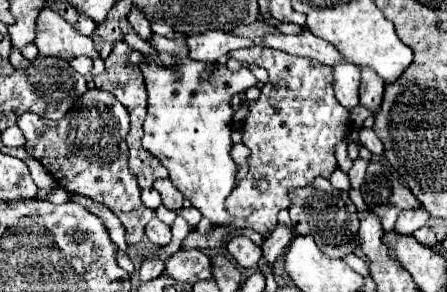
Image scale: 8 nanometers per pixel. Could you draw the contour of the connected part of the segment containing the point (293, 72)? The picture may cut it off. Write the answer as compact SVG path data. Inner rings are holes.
M255 21L251 25L237 25L229 33L235 33L239 37L247 37L253 41L251 47L237 49L235 53L229 53L227 57L245 61L251 65L261 65L269 73L269 81L261 87L261 95L255 101L245 99L245 105L249 109L249 115L243 123L243 143L249 147L249 171L245 179L237 183L237 187L227 197L225 205L235 217L233 225L239 227L251 227L261 235L271 235L271 231L277 225L277 213L281 209L291 207L291 191L311 185L315 177L329 177L337 169L335 159L335 147L339 141L347 139L351 135L351 121L349 121L349 109L345 109L333 95L331 89L331 67L319 65L319 61L311 61L311 57L295 57L291 53L281 53L279 49L271 49L263 45L263 37L271 33L281 31L275 25L267 25L261 21Z

